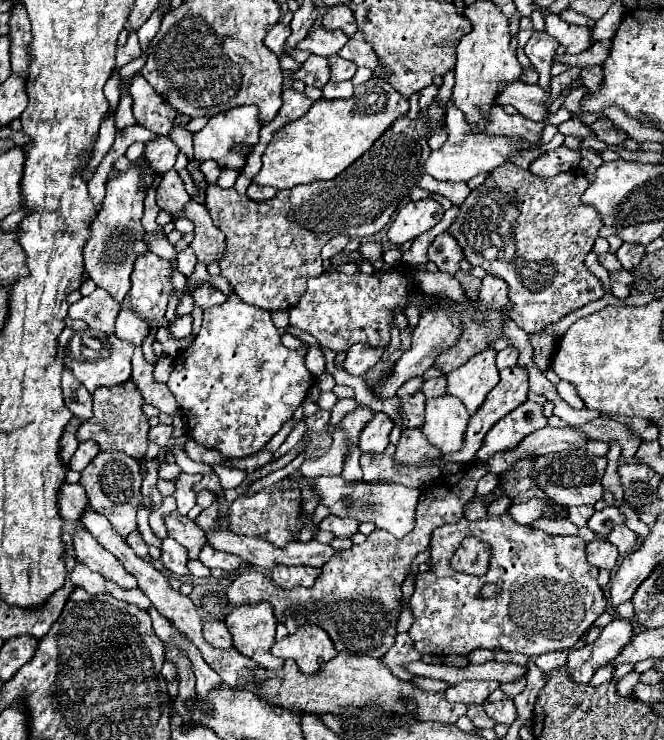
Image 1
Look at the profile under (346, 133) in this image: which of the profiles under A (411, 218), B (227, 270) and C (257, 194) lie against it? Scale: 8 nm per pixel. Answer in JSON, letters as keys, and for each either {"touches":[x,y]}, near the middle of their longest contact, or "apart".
{"A":"apart","B":{"touches":[350,164]},"C":{"touches":[265,185]}}

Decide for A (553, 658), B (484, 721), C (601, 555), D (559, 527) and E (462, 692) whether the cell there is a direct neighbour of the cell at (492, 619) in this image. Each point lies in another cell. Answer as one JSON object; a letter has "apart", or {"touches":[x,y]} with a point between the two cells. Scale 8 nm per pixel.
{"A":{"touches":[549,651]},"B":"apart","C":{"touches":[587,559]},"D":{"touches":[551,533]},"E":"apart"}

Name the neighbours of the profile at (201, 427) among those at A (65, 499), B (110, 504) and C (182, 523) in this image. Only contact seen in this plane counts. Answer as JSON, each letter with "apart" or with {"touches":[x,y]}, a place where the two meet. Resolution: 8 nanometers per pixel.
{"A":"apart","B":"apart","C":"apart"}

